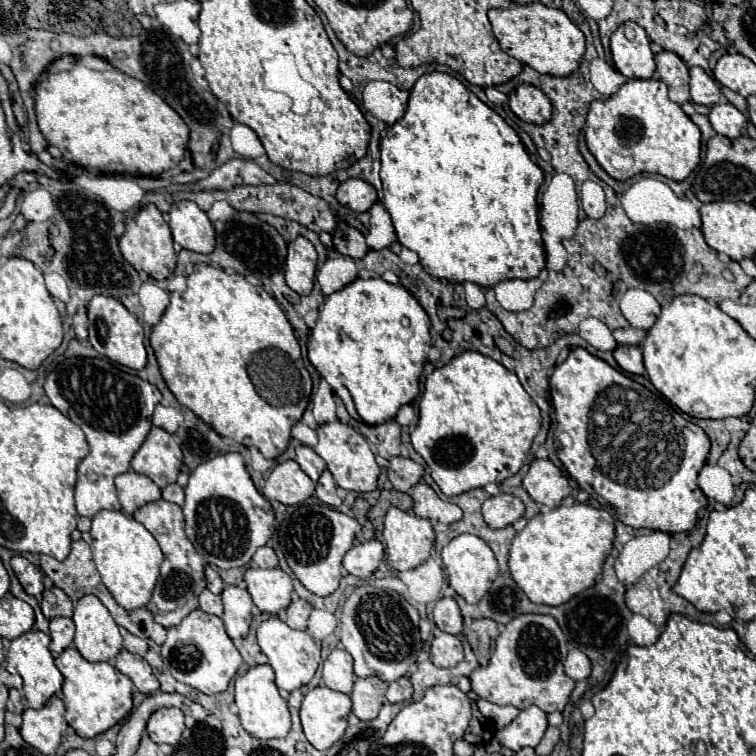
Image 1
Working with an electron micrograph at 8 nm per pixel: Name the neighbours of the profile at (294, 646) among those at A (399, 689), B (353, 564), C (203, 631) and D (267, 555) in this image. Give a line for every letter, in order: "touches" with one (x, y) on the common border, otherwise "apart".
A: apart
B: apart
C: apart
D: apart

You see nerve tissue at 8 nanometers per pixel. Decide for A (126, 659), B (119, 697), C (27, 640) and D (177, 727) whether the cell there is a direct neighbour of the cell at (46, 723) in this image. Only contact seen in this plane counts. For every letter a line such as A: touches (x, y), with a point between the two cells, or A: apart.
A: apart
B: touches (64, 717)
C: touches (43, 705)
D: apart

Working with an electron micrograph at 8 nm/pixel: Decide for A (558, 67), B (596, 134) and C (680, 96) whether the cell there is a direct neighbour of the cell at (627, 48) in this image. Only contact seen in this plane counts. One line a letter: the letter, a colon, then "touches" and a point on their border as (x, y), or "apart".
A: apart
B: touches (639, 78)
C: touches (655, 62)

